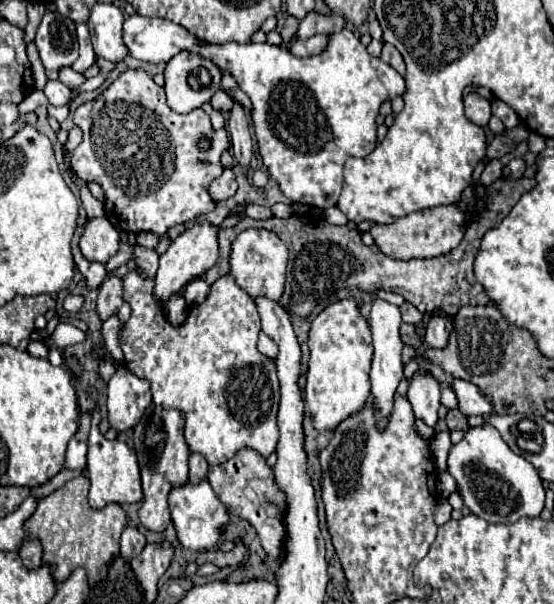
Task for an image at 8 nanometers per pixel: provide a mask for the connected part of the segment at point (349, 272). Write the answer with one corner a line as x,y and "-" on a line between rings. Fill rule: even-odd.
499,177
495,183
489,185
489,211
467,229
465,239
457,249
447,255
433,257
433,259
411,259
399,261
383,255
375,245
367,247
361,243
361,235
347,225
331,225
323,217
313,215
291,215
287,219
271,217
269,221
255,221
245,217
237,227
221,229
219,231
219,261
205,273
207,283
215,283
219,277
227,275
229,267
229,253
231,243
235,237
245,231
247,227
263,227
279,235
279,239
289,247
289,265
293,267
293,285
285,285
285,293
281,297
281,305
287,311
305,317
313,311
315,303
321,297
329,297
341,287
357,287
363,291
377,291
379,287
403,295
409,303
413,303
423,315
431,315
437,309
447,311
449,315
457,315
457,311
465,305
489,305
491,299
487,293
481,297
481,283
475,279
473,263
479,251
479,243
489,229
495,229
511,211
511,207
521,199
523,193
535,187
535,179
503,179

